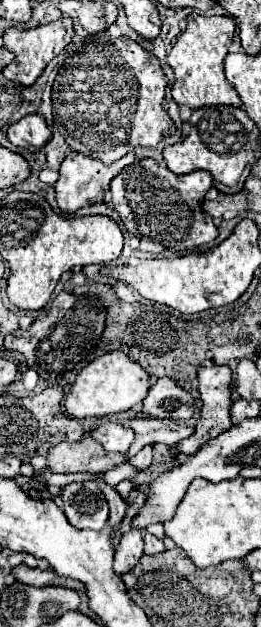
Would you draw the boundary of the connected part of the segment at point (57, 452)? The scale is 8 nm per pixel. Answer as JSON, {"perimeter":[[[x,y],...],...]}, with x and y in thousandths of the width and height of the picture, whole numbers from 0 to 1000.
{"perimeter":[[[326,695],[295,705],[234,705],[203,711],[180,724],[180,743],[226,756],[280,753],[402,753],[433,750],[456,740],[494,737],[494,730],[464,721],[402,721],[372,702]]]}

